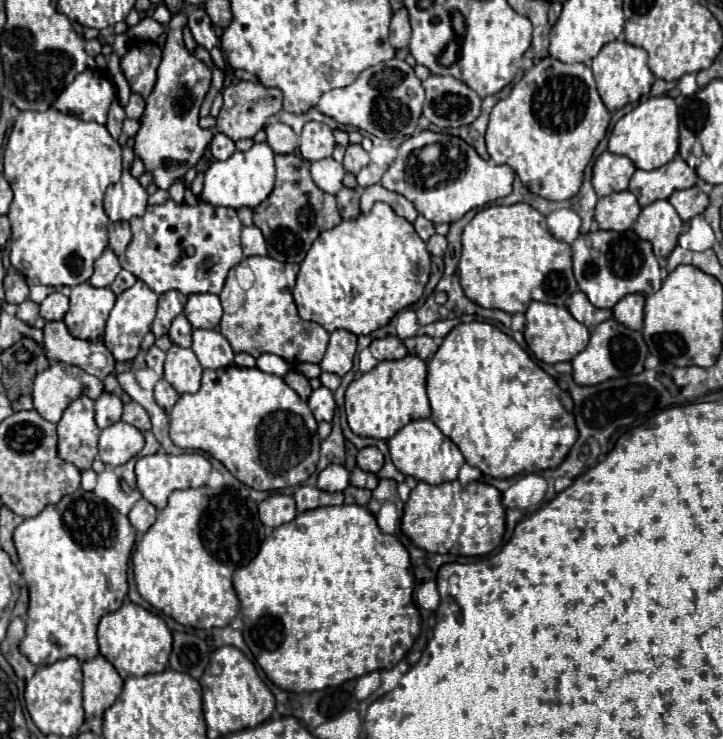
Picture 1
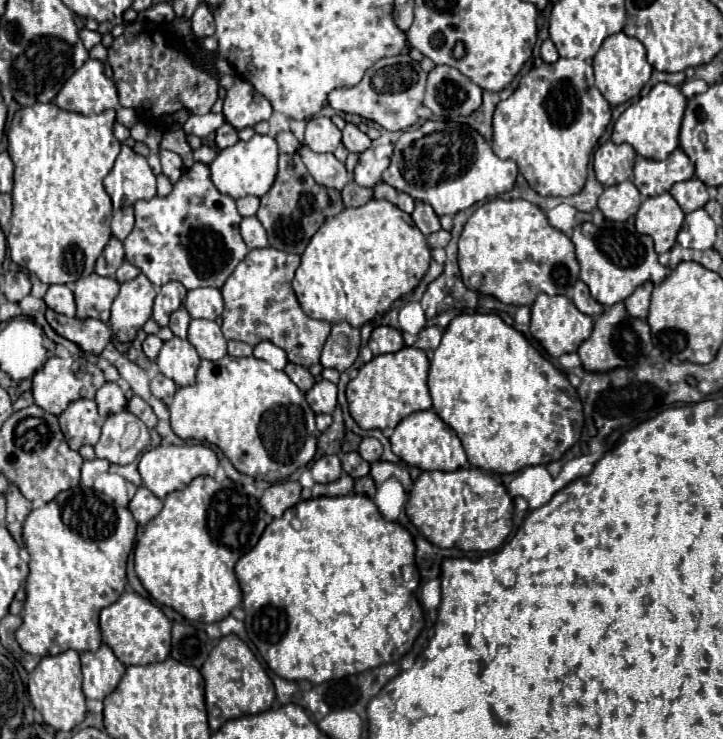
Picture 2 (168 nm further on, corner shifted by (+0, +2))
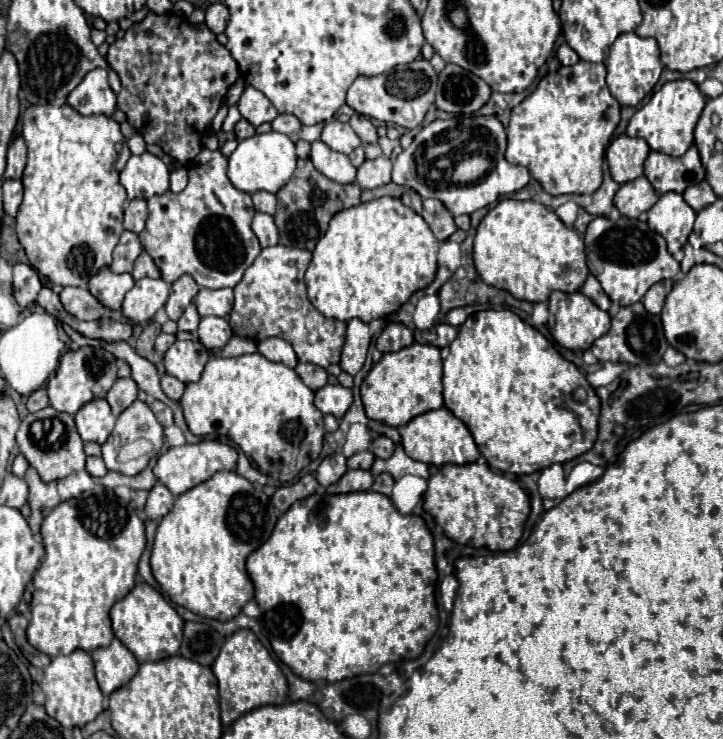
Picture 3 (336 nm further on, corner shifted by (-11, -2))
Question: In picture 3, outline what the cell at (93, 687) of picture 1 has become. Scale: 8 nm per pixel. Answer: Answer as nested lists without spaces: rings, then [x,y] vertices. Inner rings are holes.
[[[118,639],[104,649],[94,649],[92,659],[96,665],[96,679],[104,695],[124,687],[138,671],[138,661]]]

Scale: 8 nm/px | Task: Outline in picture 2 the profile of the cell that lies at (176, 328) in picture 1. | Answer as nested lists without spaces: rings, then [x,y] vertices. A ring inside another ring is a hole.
[[[179,307],[175,313],[171,313],[169,329],[171,329],[177,337],[185,339],[185,337],[187,337],[187,327],[189,327],[189,321],[191,321],[191,317],[189,317],[187,309],[185,309],[185,307]]]

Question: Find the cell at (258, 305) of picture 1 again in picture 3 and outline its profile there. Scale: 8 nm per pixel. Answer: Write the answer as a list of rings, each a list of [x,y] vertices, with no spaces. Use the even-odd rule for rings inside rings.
[[[276,245],[262,249],[256,261],[246,269],[242,281],[234,287],[236,301],[228,323],[234,335],[252,341],[282,337],[294,347],[298,361],[314,363],[326,369],[328,365],[340,361],[346,323],[326,319],[308,301],[304,273],[310,265],[310,259],[312,253],[298,247]]]

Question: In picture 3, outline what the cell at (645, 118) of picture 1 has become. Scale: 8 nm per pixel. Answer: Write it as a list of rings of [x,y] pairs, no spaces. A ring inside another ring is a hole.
[[[680,79],[680,81],[670,81],[664,83],[660,91],[656,91],[650,101],[638,109],[626,129],[628,137],[640,137],[644,139],[652,151],[660,151],[672,157],[680,157],[688,151],[688,147],[694,141],[694,125],[698,123],[698,117],[704,109],[706,99],[700,95],[698,85],[694,85],[688,79]]]

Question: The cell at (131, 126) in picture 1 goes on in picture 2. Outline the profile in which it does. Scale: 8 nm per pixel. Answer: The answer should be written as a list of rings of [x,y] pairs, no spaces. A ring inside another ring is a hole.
[[[123,145],[113,171],[103,179],[105,191],[113,199],[113,207],[129,207],[139,199],[151,199],[157,193],[155,175],[145,157]]]

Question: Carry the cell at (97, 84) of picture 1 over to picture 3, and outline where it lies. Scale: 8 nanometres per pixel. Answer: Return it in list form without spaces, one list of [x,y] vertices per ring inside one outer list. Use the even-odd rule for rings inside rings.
[[[92,69],[82,83],[68,95],[68,105],[74,107],[80,115],[98,115],[104,113],[112,117],[118,107],[116,93],[108,85],[106,69]]]

